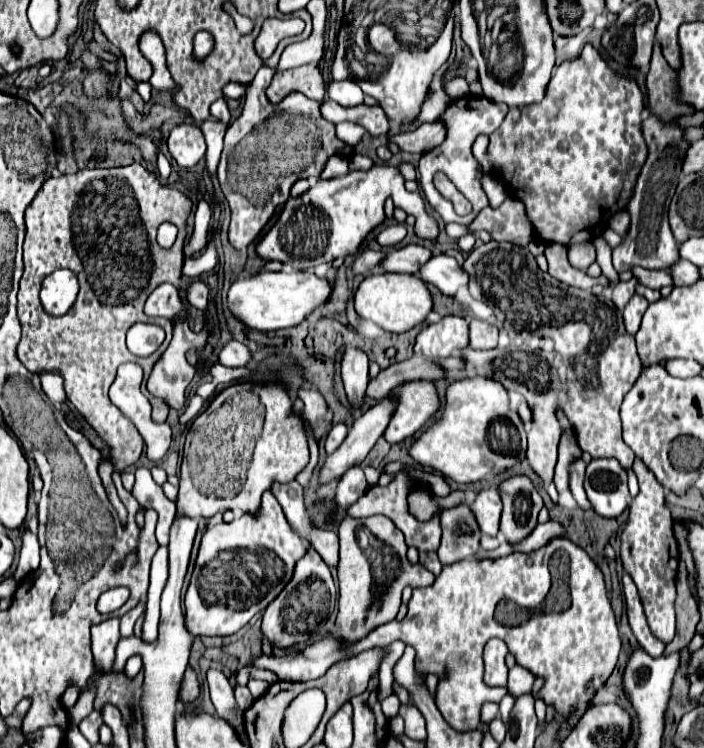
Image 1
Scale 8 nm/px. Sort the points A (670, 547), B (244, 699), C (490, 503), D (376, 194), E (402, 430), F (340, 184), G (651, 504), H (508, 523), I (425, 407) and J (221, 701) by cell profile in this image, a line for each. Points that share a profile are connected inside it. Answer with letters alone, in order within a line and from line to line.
A G
B
C
D F
E I
H
J

